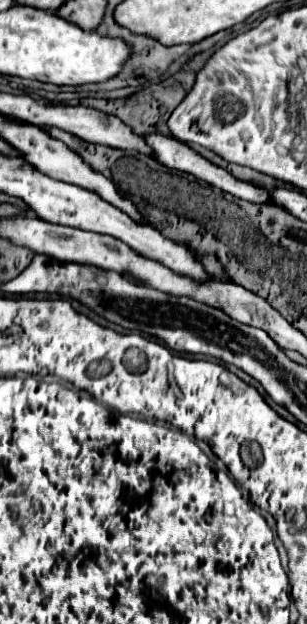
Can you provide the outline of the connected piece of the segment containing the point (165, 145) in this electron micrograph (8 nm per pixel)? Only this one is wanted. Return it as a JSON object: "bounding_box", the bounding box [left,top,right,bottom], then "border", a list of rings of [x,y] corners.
{"bounding_box":[145,133,271,203],"border":[[[159,133],[145,135],[145,139],[147,139],[147,145],[153,149],[153,153],[155,153],[157,161],[159,161],[159,163],[163,163],[163,165],[167,165],[169,169],[177,169],[177,171],[191,173],[191,175],[195,175],[195,177],[199,177],[199,179],[207,181],[209,185],[219,187],[221,191],[231,193],[231,195],[235,195],[235,197],[239,197],[239,199],[245,199],[245,201],[251,201],[251,203],[271,203],[271,197],[269,197],[267,189],[261,189],[261,187],[255,187],[253,183],[245,183],[245,181],[235,179],[229,171],[225,171],[225,169],[221,169],[221,167],[217,167],[217,165],[209,163],[209,161],[207,161],[207,159],[203,159],[201,155],[197,155],[193,149],[189,149],[185,143],[181,143],[181,141],[173,139],[173,137],[159,135]]]}

